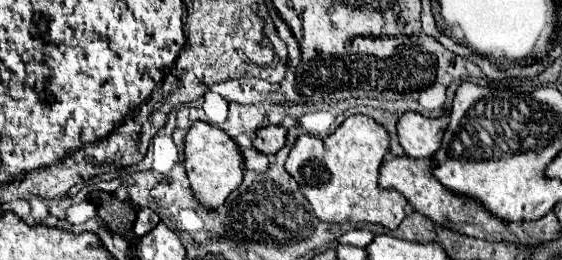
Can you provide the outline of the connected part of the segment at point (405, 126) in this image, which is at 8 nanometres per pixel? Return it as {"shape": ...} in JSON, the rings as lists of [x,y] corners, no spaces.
{"shape":[[[406,112],[398,120],[398,138],[404,152],[412,158],[432,158],[442,144],[442,134],[450,118],[426,118],[416,112]]]}

